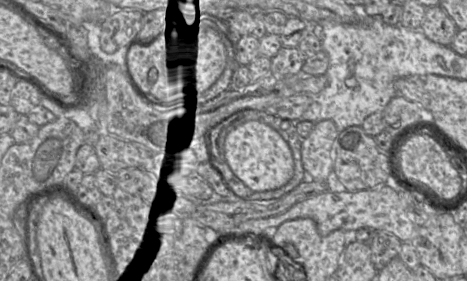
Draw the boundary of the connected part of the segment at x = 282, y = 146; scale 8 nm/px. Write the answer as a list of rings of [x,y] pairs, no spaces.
[[[256,120],[243,122],[227,133],[224,158],[232,172],[253,192],[278,189],[294,175],[294,159],[289,144],[275,129]]]

